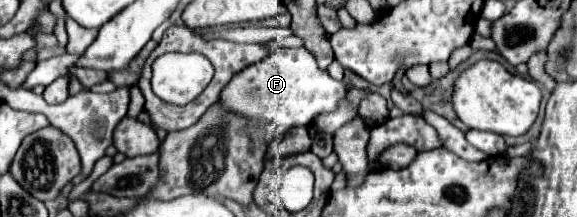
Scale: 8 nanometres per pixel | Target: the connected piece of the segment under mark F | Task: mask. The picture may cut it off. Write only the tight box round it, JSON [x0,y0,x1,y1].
[217,48,349,144]

